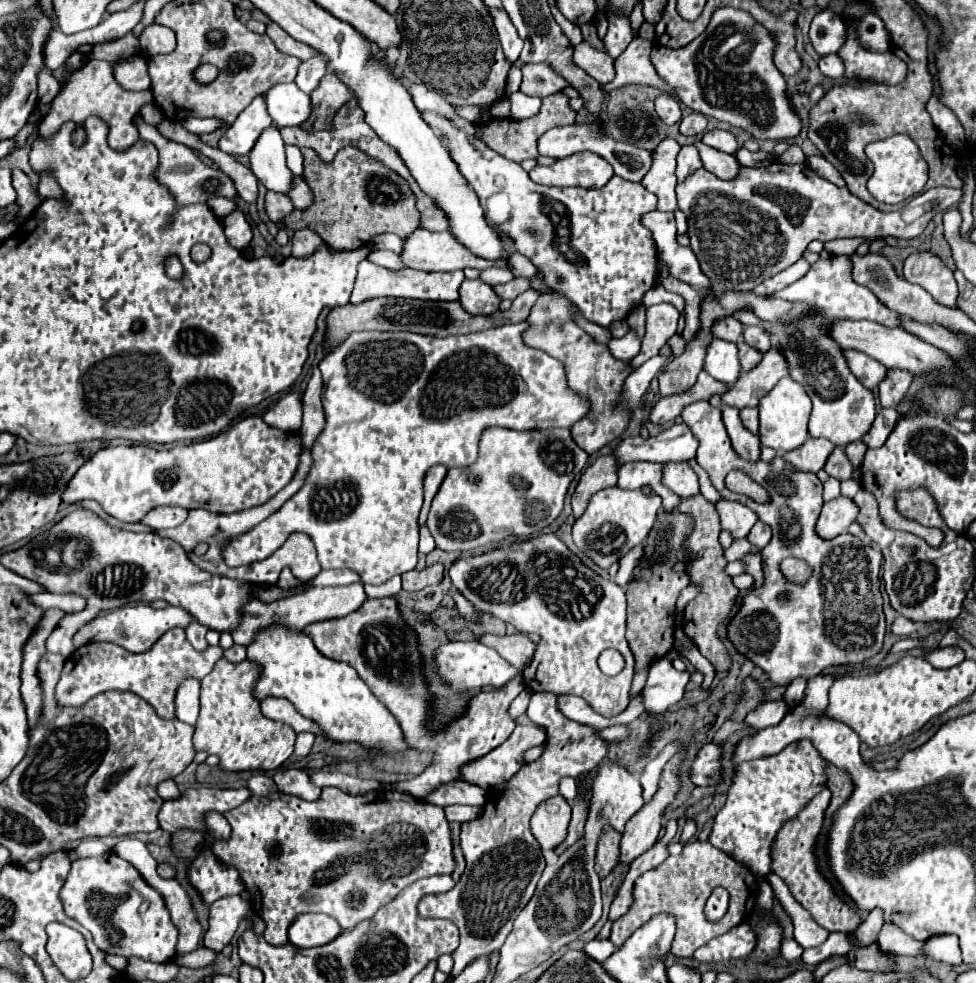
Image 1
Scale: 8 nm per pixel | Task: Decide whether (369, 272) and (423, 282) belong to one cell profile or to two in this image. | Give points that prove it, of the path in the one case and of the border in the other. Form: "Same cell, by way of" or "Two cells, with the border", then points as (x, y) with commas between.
Same cell, by way of (396, 278)

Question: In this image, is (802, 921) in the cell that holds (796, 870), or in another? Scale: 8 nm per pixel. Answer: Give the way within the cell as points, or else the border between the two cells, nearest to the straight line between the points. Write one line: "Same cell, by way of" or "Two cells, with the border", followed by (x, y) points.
Two cells, with the border (772, 872), (776, 873), (778, 878), (785, 881), (790, 887), (793, 897), (811, 913), (813, 919), (819, 925), (822, 925), (823, 929), (828, 931)

